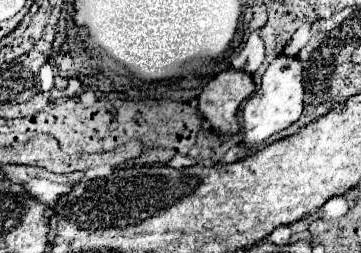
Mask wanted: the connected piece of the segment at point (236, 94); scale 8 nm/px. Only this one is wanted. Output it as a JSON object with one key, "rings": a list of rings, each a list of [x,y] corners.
{"rings":[[[228,68],[210,80],[198,96],[198,110],[222,136],[230,138],[238,132],[238,106],[256,90],[252,76],[242,70]]]}

